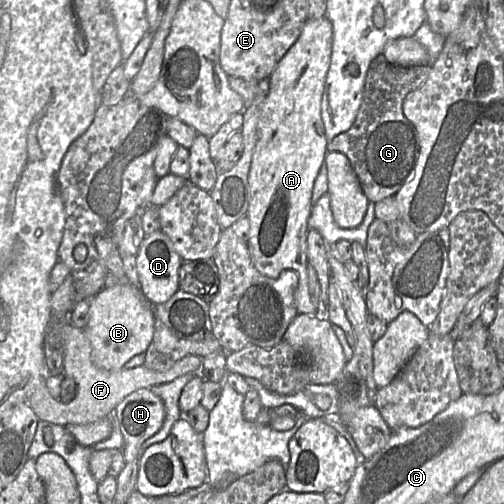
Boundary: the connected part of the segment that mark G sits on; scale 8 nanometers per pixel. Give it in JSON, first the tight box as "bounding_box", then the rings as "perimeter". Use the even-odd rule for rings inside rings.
{"bounding_box":[327,53,430,202],"perimeter":[[[382,53],[377,55],[369,65],[362,102],[353,125],[328,142],[327,151],[346,155],[365,196],[371,202],[395,195],[414,174],[419,157],[419,137],[404,115],[403,101],[408,93],[427,80],[430,69],[429,64],[394,65]]]}

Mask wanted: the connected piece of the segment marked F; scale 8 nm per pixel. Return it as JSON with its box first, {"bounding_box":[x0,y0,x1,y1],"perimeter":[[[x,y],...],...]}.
{"bounding_box":[28,322,202,426],"perimeter":[[[66,322],[61,327],[62,345],[64,351],[64,375],[73,378],[77,383],[75,397],[63,403],[51,396],[46,387],[46,374],[37,378],[32,388],[28,403],[40,420],[52,424],[67,426],[71,424],[84,425],[96,422],[113,415],[115,407],[129,394],[140,388],[168,383],[174,379],[198,371],[202,359],[195,355],[187,355],[177,361],[169,370],[157,372],[144,365],[131,369],[105,370],[96,366],[91,359],[91,345],[83,329]]]}

